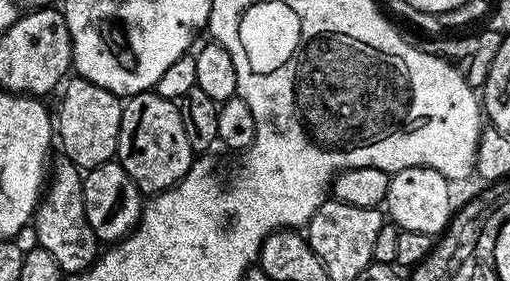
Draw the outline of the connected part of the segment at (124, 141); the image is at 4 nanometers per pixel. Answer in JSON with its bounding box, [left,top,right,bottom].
[117,92,193,196]

